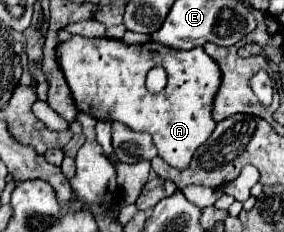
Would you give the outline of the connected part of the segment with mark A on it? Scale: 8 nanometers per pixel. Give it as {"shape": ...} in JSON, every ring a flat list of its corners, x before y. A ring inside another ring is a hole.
{"shape":[[73,34,69,40,59,42,55,46,55,56,65,74,79,112,85,112,95,120,121,122,135,132,151,134,159,156,173,168,187,168,195,150,211,136,217,126,217,122,213,120,213,102,221,86,221,70,219,64,203,48,175,50,157,42,125,44,123,40,115,38,87,38],[151,66,163,66,167,72,167,86,157,94,151,94,145,88,145,76]]}

